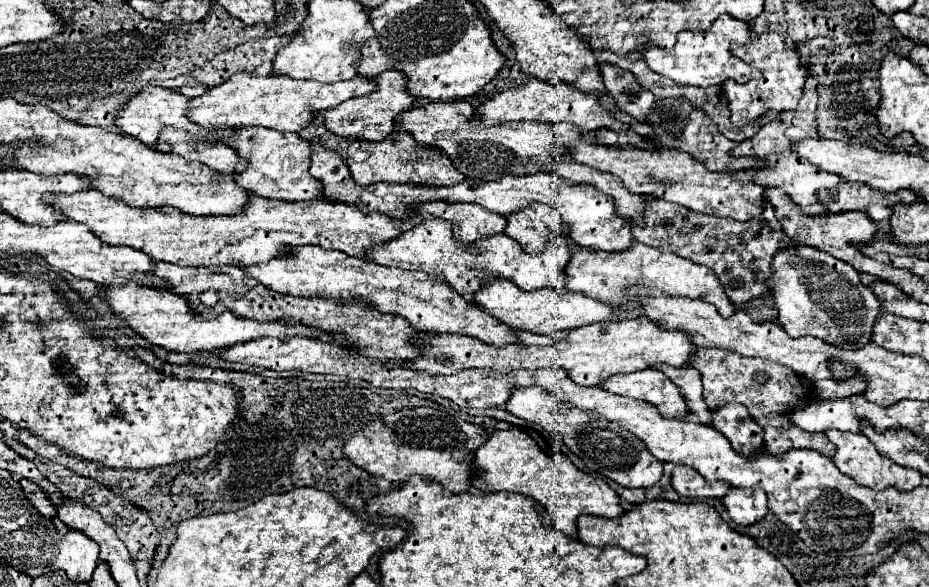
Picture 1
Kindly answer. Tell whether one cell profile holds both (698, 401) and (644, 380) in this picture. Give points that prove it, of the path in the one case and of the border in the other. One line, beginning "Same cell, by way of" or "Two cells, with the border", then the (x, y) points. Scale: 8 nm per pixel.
Two cells, with the border (654, 368), (663, 372), (667, 377), (670, 377), (674, 384), (678, 385), (682, 396), (687, 400), (691, 414)

